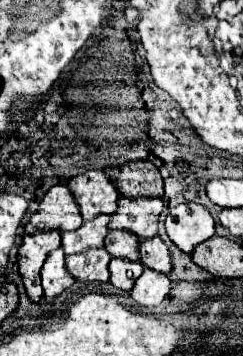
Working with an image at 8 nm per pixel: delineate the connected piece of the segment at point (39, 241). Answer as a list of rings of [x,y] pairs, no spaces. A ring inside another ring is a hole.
[[[48,230],[48,232],[36,232],[26,234],[24,242],[20,246],[18,254],[18,270],[24,280],[26,294],[32,302],[42,300],[42,286],[40,286],[40,268],[46,260],[46,256],[60,246],[60,232]]]

